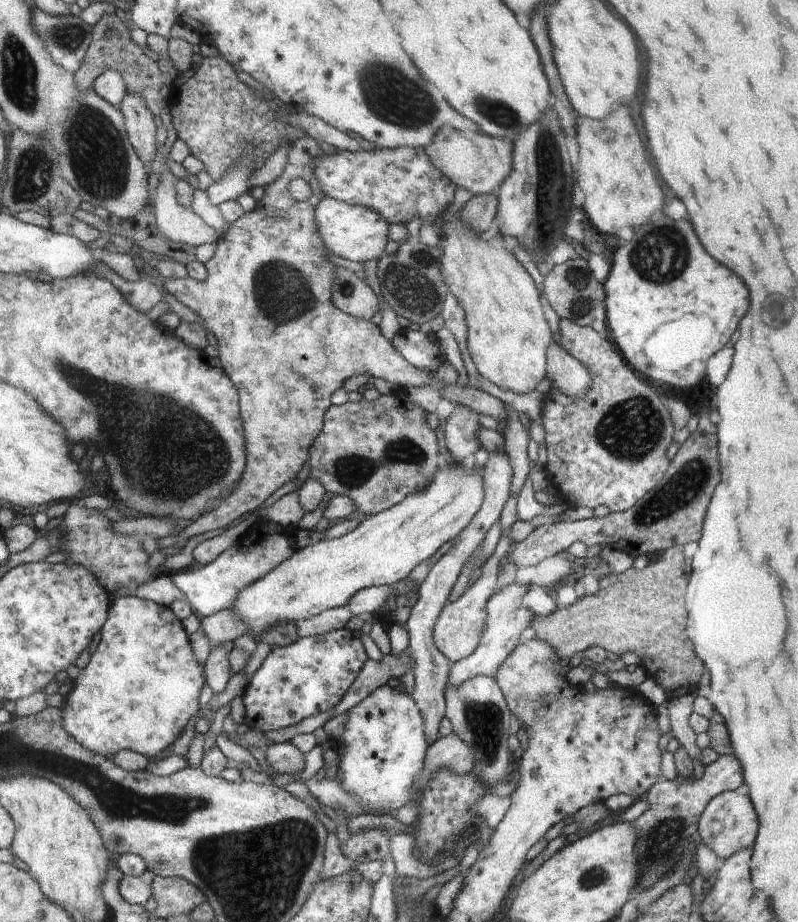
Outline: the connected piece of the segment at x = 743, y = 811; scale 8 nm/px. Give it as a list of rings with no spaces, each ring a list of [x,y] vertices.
[[[724,791],[710,802],[700,818],[701,841],[714,850],[717,858],[726,860],[740,850],[750,848],[754,844],[758,832],[758,818],[750,804],[750,798],[746,794],[738,794],[736,791]]]

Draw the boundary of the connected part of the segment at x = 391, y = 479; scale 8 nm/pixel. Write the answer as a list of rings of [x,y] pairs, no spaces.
[[[406,389],[388,394],[388,396],[380,395],[372,401],[362,399],[355,402],[348,401],[343,405],[332,405],[328,409],[326,417],[327,420],[324,421],[323,432],[319,434],[319,437],[316,438],[314,444],[311,446],[310,460],[308,462],[308,470],[310,470],[309,478],[314,478],[314,480],[320,482],[328,492],[334,492],[336,495],[350,498],[356,506],[356,512],[362,514],[364,516],[363,518],[374,516],[374,514],[382,512],[383,509],[398,505],[404,498],[418,492],[418,490],[422,490],[431,481],[432,474],[435,474],[435,471],[440,468],[438,458],[436,458],[438,456],[438,440],[436,440],[436,434],[426,426],[426,412],[418,404],[412,402]]]

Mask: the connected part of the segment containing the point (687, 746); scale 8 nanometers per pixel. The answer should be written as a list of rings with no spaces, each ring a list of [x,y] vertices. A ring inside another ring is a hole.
[[[684,694],[682,696],[670,697],[667,702],[667,709],[673,736],[679,740],[679,744],[692,760],[700,761],[702,749],[696,744],[694,731],[688,724],[692,703],[697,694]]]

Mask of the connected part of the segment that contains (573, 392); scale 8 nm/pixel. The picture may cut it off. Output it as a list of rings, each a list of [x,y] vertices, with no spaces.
[[[552,342],[547,353],[547,378],[562,394],[578,400],[586,396],[592,386],[592,376],[586,366],[576,358],[572,358],[562,345]]]

